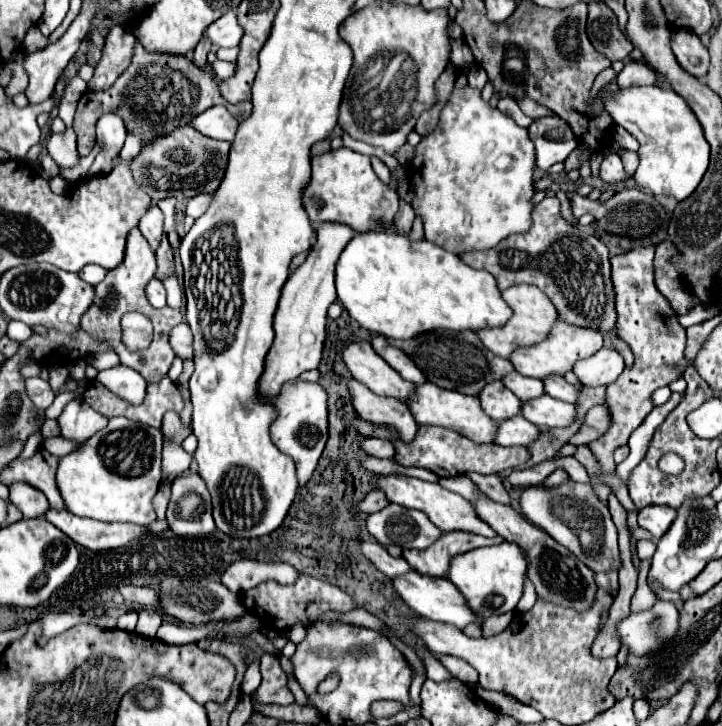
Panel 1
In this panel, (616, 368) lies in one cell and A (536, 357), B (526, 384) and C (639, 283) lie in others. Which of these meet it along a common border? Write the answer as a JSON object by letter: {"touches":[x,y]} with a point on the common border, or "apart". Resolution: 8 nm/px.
{"A":{"touches":[589,356]},"B":"apart","C":{"touches":[616,379]}}

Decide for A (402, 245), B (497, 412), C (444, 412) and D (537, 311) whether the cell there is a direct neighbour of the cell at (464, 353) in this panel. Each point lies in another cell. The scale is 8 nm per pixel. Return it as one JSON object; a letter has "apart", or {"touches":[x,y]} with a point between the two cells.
{"A":{"touches":[428,331]},"B":{"touches":[486,385]},"C":{"touches":[450,389]},"D":{"touches":[487,347]}}

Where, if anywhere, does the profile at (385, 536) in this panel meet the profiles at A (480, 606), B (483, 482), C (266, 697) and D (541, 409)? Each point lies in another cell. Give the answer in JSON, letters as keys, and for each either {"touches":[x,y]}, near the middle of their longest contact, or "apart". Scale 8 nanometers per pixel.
{"A":"apart","B":"apart","C":"apart","D":"apart"}

